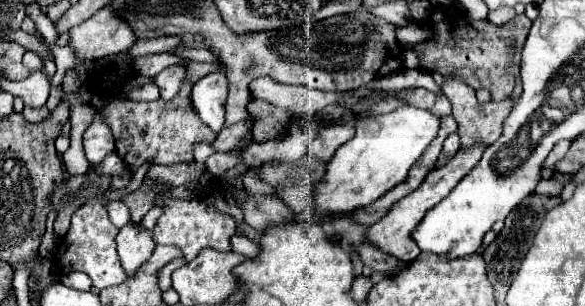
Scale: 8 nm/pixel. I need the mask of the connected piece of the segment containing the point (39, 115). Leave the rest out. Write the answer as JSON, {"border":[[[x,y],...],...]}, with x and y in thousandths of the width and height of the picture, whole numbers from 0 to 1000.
{"border":[[[43,343],[38,366],[41,386],[53,402],[70,399],[84,379],[84,369],[85,363],[79,346],[74,346],[67,356],[58,356],[56,350],[46,350],[46,343]]]}

